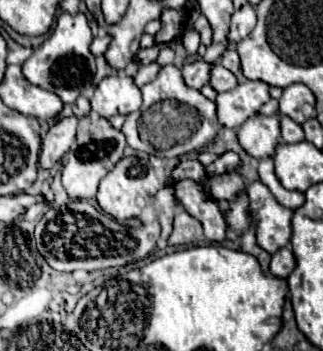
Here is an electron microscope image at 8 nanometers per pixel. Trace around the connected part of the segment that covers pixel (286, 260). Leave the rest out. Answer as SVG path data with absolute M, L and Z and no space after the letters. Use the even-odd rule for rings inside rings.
M282 247L280 251L276 251L272 255L272 263L270 263L270 273L272 275L286 279L294 271L294 267L296 267L296 257L294 257L290 247Z

